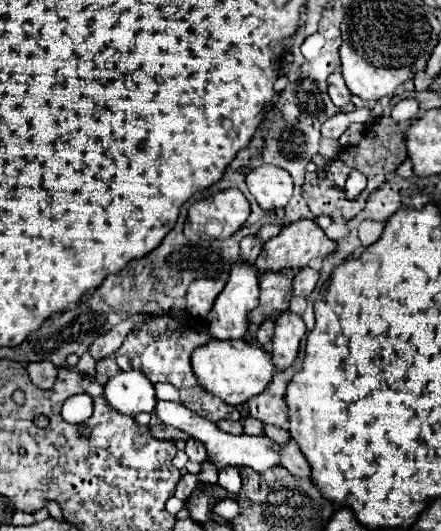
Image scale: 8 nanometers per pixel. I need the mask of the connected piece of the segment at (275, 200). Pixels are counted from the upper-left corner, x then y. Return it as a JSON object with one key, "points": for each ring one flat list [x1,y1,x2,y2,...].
{"points":[[259,166,247,174,247,188,263,210,285,208,293,198,291,176,277,166]]}

